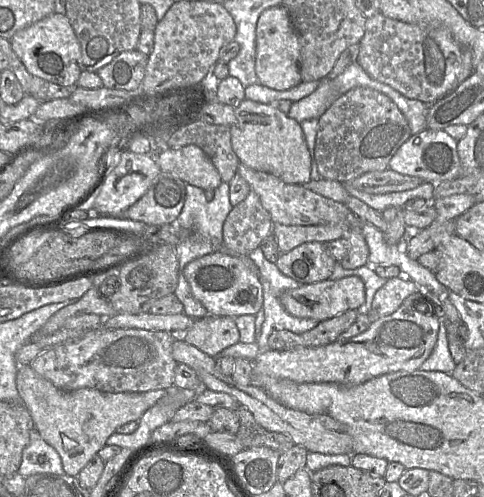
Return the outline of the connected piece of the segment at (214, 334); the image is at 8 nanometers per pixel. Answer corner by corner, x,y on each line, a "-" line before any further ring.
207,315
196,319
194,324
177,339
182,339
215,358
222,350
238,343
240,333
235,318

